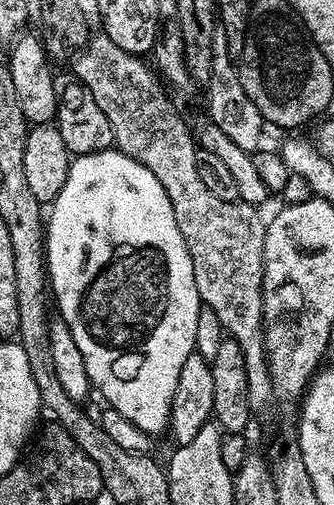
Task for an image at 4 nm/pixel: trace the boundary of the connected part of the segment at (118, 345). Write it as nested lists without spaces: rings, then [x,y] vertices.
[[[111,147],[76,157],[70,163],[63,190],[59,190],[50,208],[44,235],[47,284],[52,295],[57,295],[60,319],[67,322],[71,338],[83,354],[90,385],[108,407],[119,410],[139,430],[164,433],[169,426],[175,386],[179,386],[179,370],[195,351],[195,330],[203,306],[195,286],[191,254],[187,254],[187,242],[179,234],[167,190],[147,166]]]

